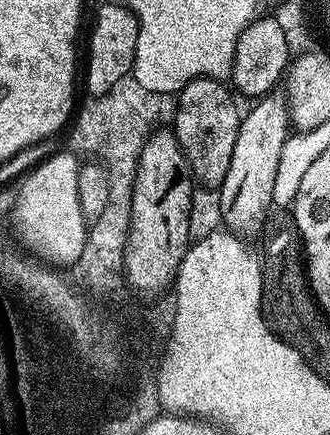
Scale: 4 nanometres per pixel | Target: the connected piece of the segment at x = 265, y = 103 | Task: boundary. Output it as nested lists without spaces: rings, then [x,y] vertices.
[[[281,92],[266,94],[244,111],[239,136],[235,136],[235,152],[231,152],[231,168],[220,184],[221,214],[226,227],[234,231],[253,230],[265,222],[269,206],[274,205],[275,176],[279,172],[279,156],[283,156],[283,144],[291,133],[290,99]]]

